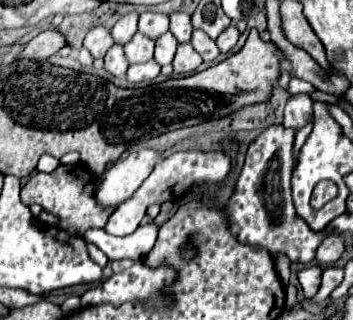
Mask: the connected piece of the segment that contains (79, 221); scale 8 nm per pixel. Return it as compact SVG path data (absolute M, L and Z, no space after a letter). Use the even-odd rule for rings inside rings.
M81 162L67 164L67 166L59 164L49 174L35 172L29 178L29 182L21 188L21 200L27 206L39 204L43 210L55 214L61 220L59 228L63 228L75 236L83 236L85 230L89 230L89 228L103 228L103 224L107 224L111 212L115 210L115 208L103 208L95 200L95 188L97 188L97 176L91 176L87 166L83 166Z

